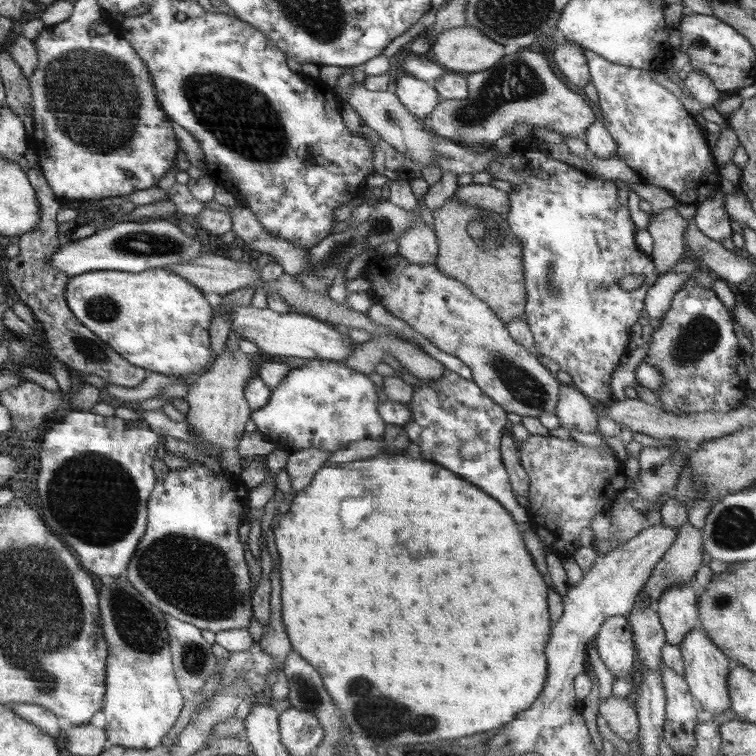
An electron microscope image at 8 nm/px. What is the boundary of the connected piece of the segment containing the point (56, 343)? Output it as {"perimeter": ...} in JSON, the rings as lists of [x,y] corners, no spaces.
{"perimeter":[[[29,166],[28,176],[32,176],[32,186],[36,190],[36,199],[42,212],[38,228],[34,232],[19,236],[20,254],[10,258],[7,264],[8,280],[16,290],[17,300],[27,304],[44,332],[48,349],[57,360],[74,370],[96,374],[110,384],[126,388],[139,387],[146,378],[147,370],[122,358],[120,353],[115,352],[90,328],[86,328],[86,325],[82,324],[70,310],[65,299],[69,276],[48,263],[50,254],[54,254],[60,248],[58,239],[60,224],[56,222],[56,217],[64,201],[54,195],[54,189],[50,188],[41,169]]]}

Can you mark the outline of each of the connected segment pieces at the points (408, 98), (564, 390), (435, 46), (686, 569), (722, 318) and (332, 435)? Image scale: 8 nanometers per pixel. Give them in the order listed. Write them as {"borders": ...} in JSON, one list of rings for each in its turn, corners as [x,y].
{"borders":[[[[408,74],[396,81],[395,96],[418,120],[424,120],[431,115],[441,98],[434,85]]],[[[574,386],[559,387],[559,402],[556,410],[559,424],[565,428],[576,428],[580,432],[596,433],[596,414],[588,402],[586,393]]],[[[467,24],[444,30],[436,36],[436,40],[431,43],[429,56],[441,64],[447,71],[454,73],[476,73],[488,70],[488,68],[495,67],[504,56],[504,45],[499,41],[492,40],[486,33],[480,32],[478,28],[472,28]]],[[[690,522],[682,524],[678,530],[675,542],[671,544],[671,548],[659,564],[655,565],[651,579],[647,581],[646,588],[644,588],[645,594],[640,594],[640,596],[647,596],[654,603],[658,602],[670,588],[691,584],[702,567],[702,560],[704,560],[703,530],[692,526]]],[[[694,277],[684,280],[684,286],[674,294],[670,310],[661,319],[661,326],[654,330],[649,346],[648,357],[644,361],[650,361],[662,373],[662,386],[654,392],[664,404],[662,409],[666,412],[678,415],[704,411],[728,412],[746,404],[750,390],[746,384],[742,384],[739,376],[738,368],[742,357],[730,312],[718,300],[712,288],[698,284]]],[[[313,358],[300,368],[290,369],[286,378],[273,388],[270,400],[264,408],[252,412],[252,420],[256,430],[261,432],[270,442],[280,444],[293,452],[300,448],[320,448],[328,452],[336,452],[348,443],[364,439],[380,440],[384,437],[384,419],[379,415],[378,390],[380,388],[363,372],[351,369],[344,363],[326,359]]]]}

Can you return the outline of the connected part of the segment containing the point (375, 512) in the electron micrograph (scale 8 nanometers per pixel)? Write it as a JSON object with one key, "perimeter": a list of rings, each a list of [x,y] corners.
{"perimeter":[[[380,454],[376,458],[370,460],[354,460],[346,462],[346,464],[332,464],[330,466],[322,466],[312,478],[312,482],[297,492],[290,502],[290,508],[283,514],[279,520],[278,527],[274,529],[274,536],[278,554],[280,554],[280,578],[282,578],[282,612],[281,618],[285,627],[285,632],[289,638],[292,650],[299,652],[311,665],[316,664],[316,668],[322,674],[323,684],[327,688],[335,705],[342,709],[343,721],[348,728],[356,734],[367,734],[376,740],[376,742],[384,742],[384,744],[418,744],[418,742],[434,742],[434,740],[446,740],[446,738],[462,738],[462,736],[470,736],[476,732],[486,732],[493,728],[503,727],[504,724],[510,723],[522,711],[527,711],[532,703],[543,693],[543,689],[547,685],[546,658],[544,658],[544,646],[548,642],[550,636],[550,616],[548,616],[548,584],[544,582],[544,576],[538,572],[538,568],[534,566],[532,556],[528,554],[524,542],[522,542],[522,534],[518,532],[518,526],[514,522],[514,518],[508,514],[508,510],[496,502],[492,496],[488,496],[486,492],[482,492],[480,488],[476,488],[474,484],[462,480],[460,476],[452,474],[450,470],[432,464],[428,460],[422,458],[408,458],[408,456],[388,456],[388,454]]]}

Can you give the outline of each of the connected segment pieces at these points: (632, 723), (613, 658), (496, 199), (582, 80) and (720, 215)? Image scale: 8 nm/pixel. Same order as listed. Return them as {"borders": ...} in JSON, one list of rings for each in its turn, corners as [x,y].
{"borders":[[[[612,696],[600,702],[599,716],[604,717],[611,730],[622,740],[630,743],[639,736],[639,715],[627,698]]],[[[612,616],[604,621],[594,638],[597,652],[614,678],[624,679],[634,668],[636,650],[632,632],[624,616]]],[[[489,184],[460,185],[454,195],[463,204],[482,208],[488,214],[504,215],[510,211],[508,193]]],[[[564,41],[557,46],[552,54],[556,67],[564,74],[568,83],[574,84],[582,89],[590,84],[590,69],[587,65],[587,56],[584,48],[572,41]]],[[[721,190],[712,191],[705,202],[697,206],[694,222],[703,233],[712,240],[722,242],[726,238],[732,238],[731,218],[726,212],[727,196]]]]}

